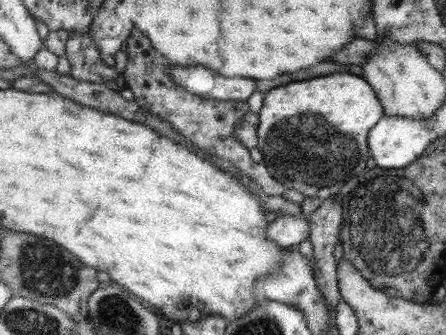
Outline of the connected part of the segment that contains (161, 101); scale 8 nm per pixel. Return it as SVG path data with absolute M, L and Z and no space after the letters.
M132 30L126 40L127 63L120 74L124 87L133 94L135 103L150 114L167 122L178 135L188 139L200 154L214 155L229 160L241 173L249 176L268 196L281 196L285 186L276 182L264 166L250 159L248 150L232 136L237 120L250 110L246 101L221 101L210 97L199 97L176 85L167 75L170 63L166 62L156 50L152 50L148 38L142 32Z

